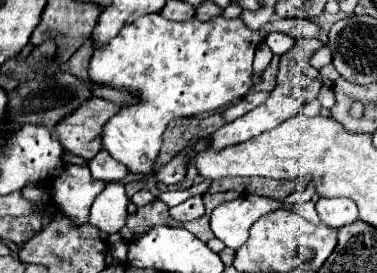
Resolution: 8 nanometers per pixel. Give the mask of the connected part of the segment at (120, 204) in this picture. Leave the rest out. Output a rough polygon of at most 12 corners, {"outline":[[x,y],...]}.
{"outline":[[107,183],[89,223],[119,233],[127,219],[123,183]]}

